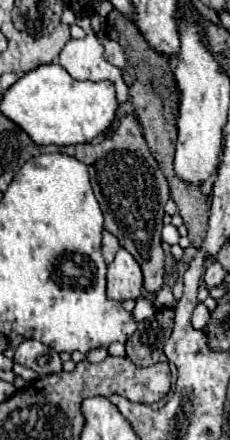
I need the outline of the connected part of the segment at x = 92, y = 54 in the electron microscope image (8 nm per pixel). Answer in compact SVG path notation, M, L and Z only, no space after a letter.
M92 32L86 34L82 40L70 40L60 52L60 66L68 70L68 74L76 80L110 80L118 82L122 80L122 70L112 66L102 56L102 44L96 40Z

